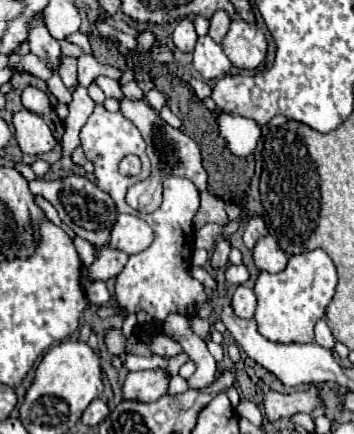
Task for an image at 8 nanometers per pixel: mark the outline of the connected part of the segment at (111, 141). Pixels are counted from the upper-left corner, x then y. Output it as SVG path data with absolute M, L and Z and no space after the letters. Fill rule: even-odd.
M95 104L93 114L87 118L87 122L85 122L85 126L81 128L81 134L79 134L79 136L81 136L81 148L83 148L85 156L87 156L87 160L91 160L93 166L95 166L93 174L95 174L97 186L113 198L113 202L115 202L115 206L117 206L117 212L129 212L129 214L131 214L133 208L125 202L125 194L127 194L127 190L129 190L135 182L145 180L145 178L149 176L149 172L151 172L149 160L147 160L147 154L145 154L145 142L143 142L143 136L139 134L139 130L137 130L137 126L135 126L131 120L127 120L121 112L115 112L115 114L113 114L113 112L107 112L107 110L103 108L103 104ZM127 154L137 154L137 156L141 158L143 168L141 168L141 174L135 176L135 178L121 176L119 170L117 170L119 160L125 158Z

